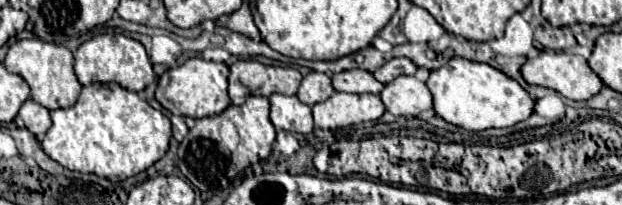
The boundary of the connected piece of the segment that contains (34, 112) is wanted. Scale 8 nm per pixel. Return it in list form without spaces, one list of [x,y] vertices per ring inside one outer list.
[[[28,99],[22,109],[20,109],[20,117],[26,125],[28,131],[32,131],[38,139],[42,139],[46,135],[46,131],[50,129],[52,121],[50,121],[50,111],[46,107],[42,107],[40,103]]]

